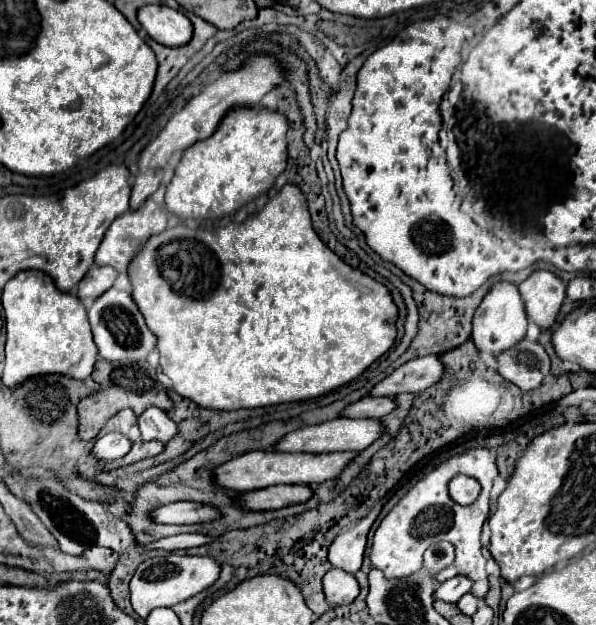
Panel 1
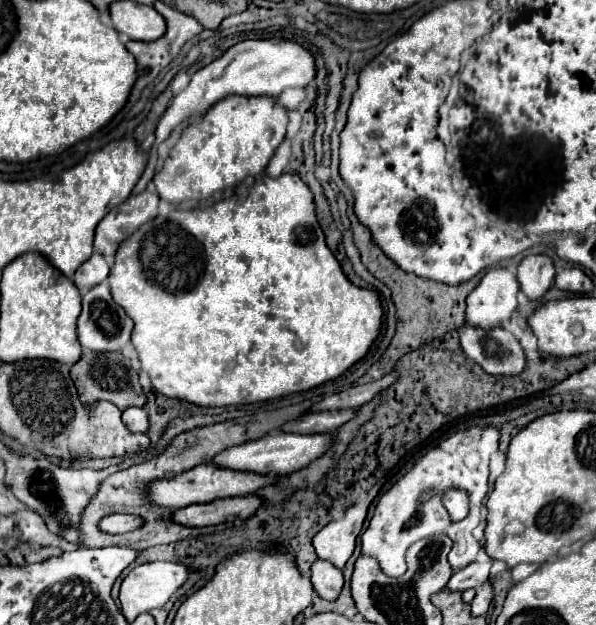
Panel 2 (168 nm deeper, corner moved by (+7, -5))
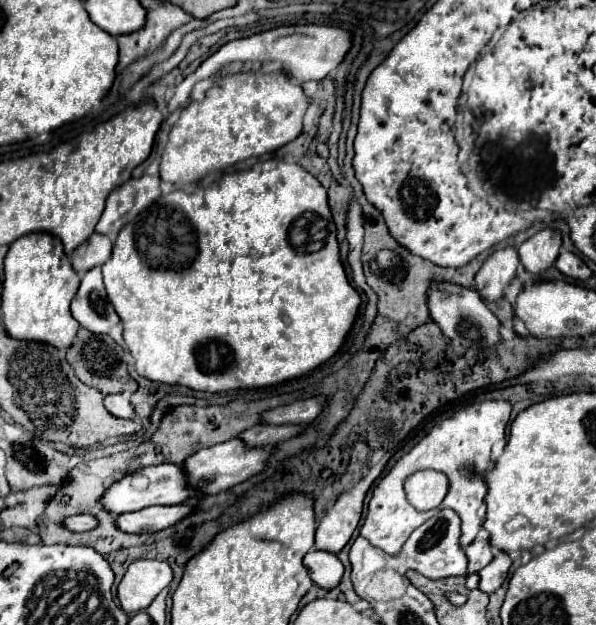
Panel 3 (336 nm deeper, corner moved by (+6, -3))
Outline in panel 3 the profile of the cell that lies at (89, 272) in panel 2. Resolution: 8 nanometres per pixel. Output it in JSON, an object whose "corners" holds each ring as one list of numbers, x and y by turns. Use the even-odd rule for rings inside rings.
{"corners":[[94,232,86,242,82,242,74,252,72,252,72,266,76,272,84,274,86,270,94,266,102,266,112,254,112,240,106,238,104,234]]}

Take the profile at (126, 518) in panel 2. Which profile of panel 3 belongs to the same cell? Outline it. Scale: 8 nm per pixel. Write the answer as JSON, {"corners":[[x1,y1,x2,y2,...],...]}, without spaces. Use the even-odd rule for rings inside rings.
{"corners":[[68,516,64,518,64,528,70,528,70,532,86,532,96,526,96,518,92,516]]}

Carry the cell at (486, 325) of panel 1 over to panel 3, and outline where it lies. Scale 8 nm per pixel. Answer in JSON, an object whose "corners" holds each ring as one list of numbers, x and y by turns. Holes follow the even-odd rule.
{"corners":[[506,246,494,250,476,274,476,290,486,302,494,302,504,296,504,288,516,276,520,258,516,248]]}

